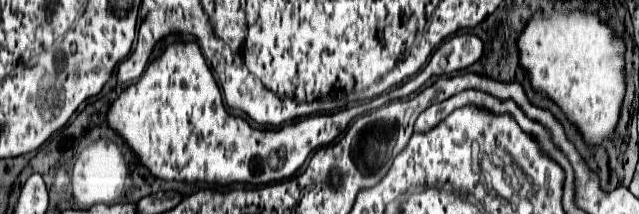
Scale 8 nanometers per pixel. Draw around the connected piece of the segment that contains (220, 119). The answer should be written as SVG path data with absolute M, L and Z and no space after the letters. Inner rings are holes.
M459 33L447 39L431 55L423 71L413 75L407 83L391 89L363 105L331 113L313 115L279 129L253 129L245 119L231 115L221 99L217 81L201 55L197 41L175 41L155 57L135 85L129 85L109 107L107 125L127 143L135 153L139 165L165 181L209 183L227 187L233 183L267 185L293 177L305 159L321 145L329 145L345 127L361 113L377 109L393 99L409 97L419 91L429 77L461 71L473 65L483 53L483 41L473 33ZM283 147L283 159L279 151ZM277 157L277 159L275 159Z

